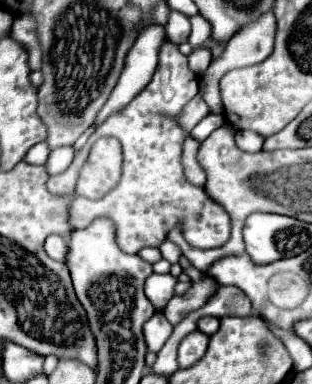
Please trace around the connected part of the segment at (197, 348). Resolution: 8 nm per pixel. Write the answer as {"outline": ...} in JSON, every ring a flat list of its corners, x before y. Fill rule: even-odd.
{"outline":[[195,330,191,332,181,344,179,344,179,356,177,356,177,362,179,362,179,368,189,368,193,366,207,350,207,344,209,344,209,336]]}

